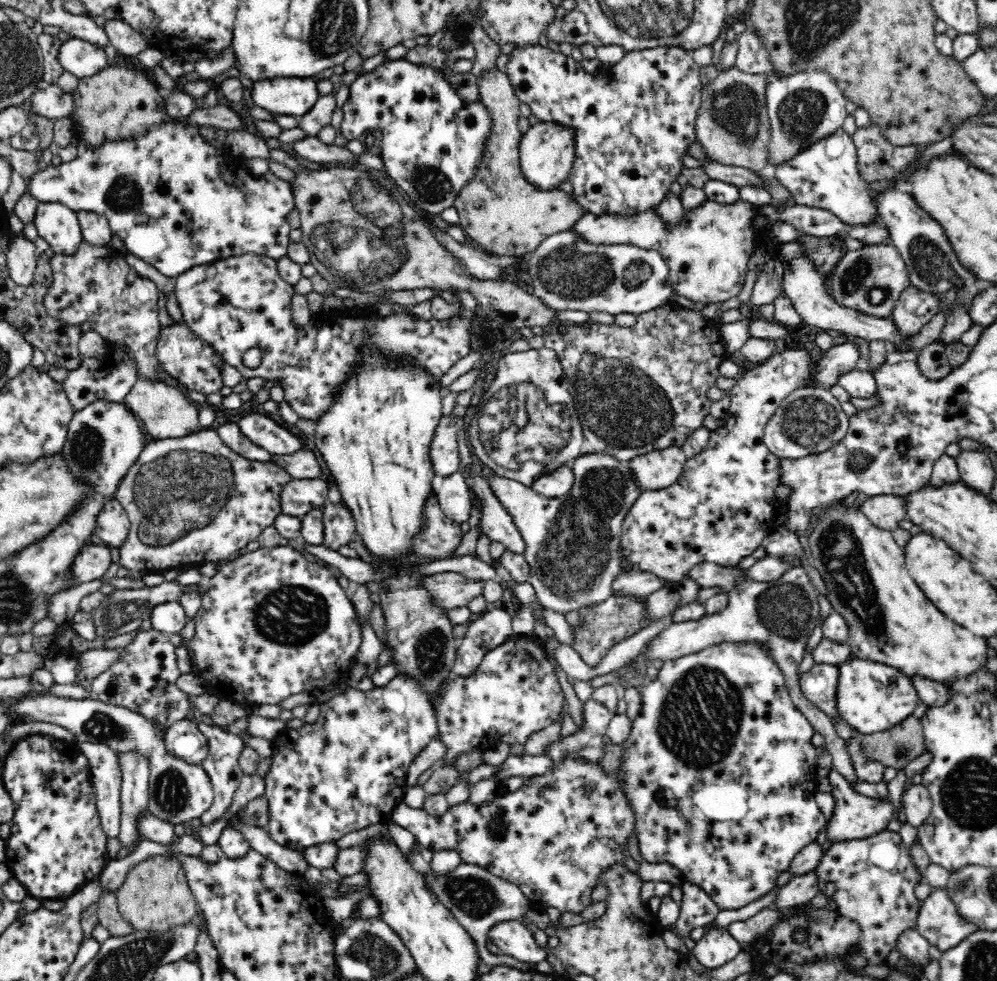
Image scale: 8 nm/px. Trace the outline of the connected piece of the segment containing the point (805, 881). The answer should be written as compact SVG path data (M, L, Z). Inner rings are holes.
M815 870L804 874L804 876L794 876L787 884L778 889L774 908L777 911L784 912L792 906L806 904L808 901L812 901L814 896L818 896L818 892Z

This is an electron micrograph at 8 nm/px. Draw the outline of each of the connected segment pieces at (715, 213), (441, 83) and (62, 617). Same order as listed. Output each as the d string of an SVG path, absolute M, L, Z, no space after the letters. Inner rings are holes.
M706 199L705 203L685 210L679 223L668 227L658 211L650 209L633 215L595 215L585 213L572 231L594 244L631 244L654 250L666 261L669 281L676 299L694 306L723 302L738 296L742 290L748 262L754 255L758 230L754 228L754 205L743 199L734 204L722 204Z
M405 58L395 60L388 59L386 61L384 60L384 62L375 69L360 75L350 84L349 97L343 106L344 119L342 120L340 130L341 134L345 136L348 141L359 138L361 142L364 142L368 139L374 140L376 138L377 145L375 149L373 149L373 153L377 152L380 159L382 159L382 165L384 165L382 173L386 176L390 176L395 182L395 186L403 190L410 205L424 214L440 214L445 208L453 206L462 187L468 184L468 181L475 175L483 153L484 141L492 132L492 119L490 119L492 115L488 113L488 109L486 109L479 100L476 101L477 102L465 104L457 93L457 90L447 81L445 74L442 74L439 70L431 66L412 64Z
M92 580L91 582L78 585L72 590L64 590L64 592L56 592L50 598L50 605L47 608L47 617L56 622L58 626L71 623L72 617L80 610L82 598L88 594L97 592L104 584L110 581Z

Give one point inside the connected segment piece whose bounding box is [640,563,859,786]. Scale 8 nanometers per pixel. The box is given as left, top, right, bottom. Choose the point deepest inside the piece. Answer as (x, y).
(782, 613)

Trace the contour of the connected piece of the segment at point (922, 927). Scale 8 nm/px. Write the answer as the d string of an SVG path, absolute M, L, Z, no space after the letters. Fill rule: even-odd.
M932 888L918 910L917 930L931 946L944 952L977 932L979 926L960 916L944 888Z

